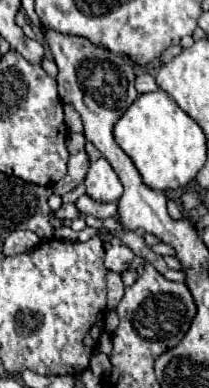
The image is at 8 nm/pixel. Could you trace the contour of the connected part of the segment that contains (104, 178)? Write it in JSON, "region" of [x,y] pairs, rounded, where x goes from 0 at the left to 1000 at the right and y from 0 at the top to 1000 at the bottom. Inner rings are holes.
{"region":[[[474,405],[455,420],[426,425],[407,482],[416,482],[416,503],[455,508],[455,518],[560,518],[589,497],[589,477],[560,446],[493,405]]]}

